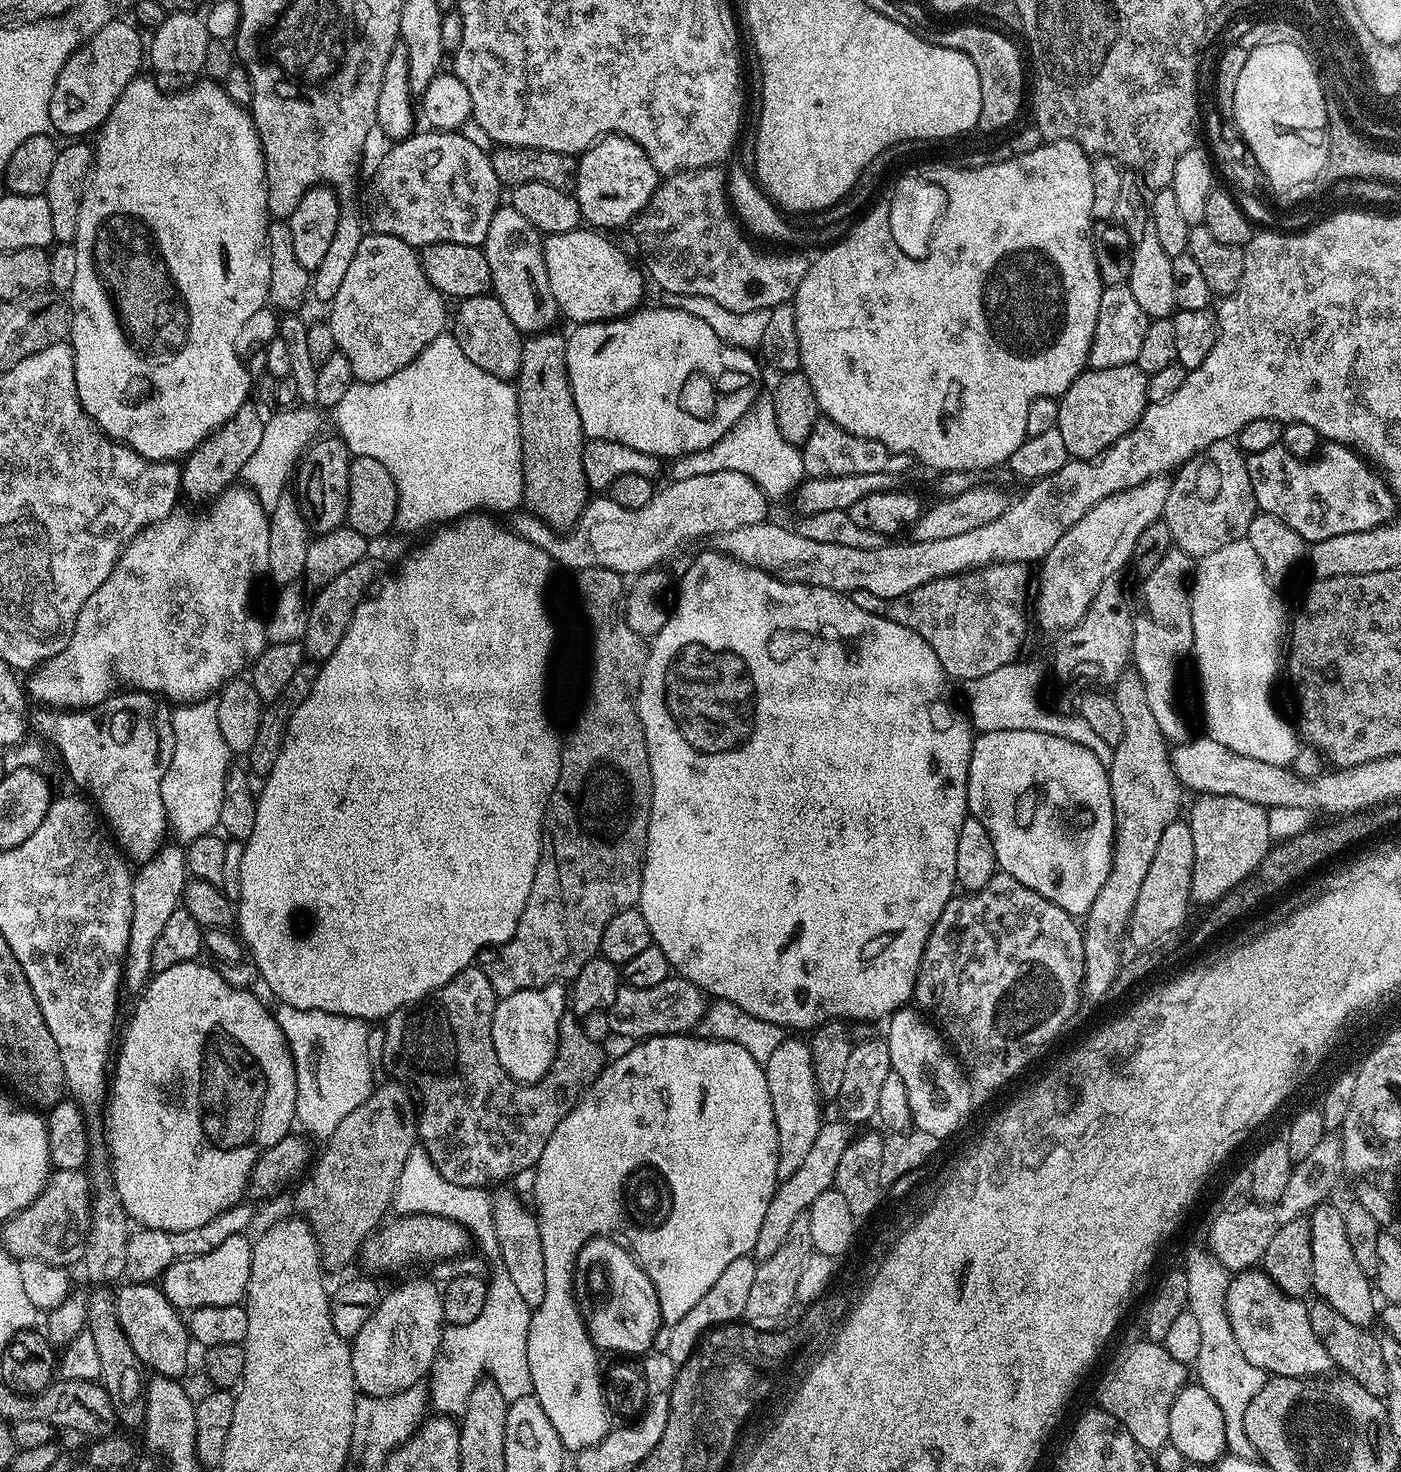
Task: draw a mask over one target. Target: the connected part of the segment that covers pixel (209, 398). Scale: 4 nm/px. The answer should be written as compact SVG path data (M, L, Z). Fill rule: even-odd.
M140 74L137 75L135 80L129 82L126 90L122 90L118 102L112 107L104 123L100 125L98 135L95 137L97 140L96 144L94 143L94 167L91 169L90 175L87 177L82 189L80 209L78 210L78 230L74 241L74 247L78 254L78 267L74 269L74 286L70 293L70 343L74 354L74 382L78 390L80 405L84 413L98 425L100 431L106 433L112 440L117 440L119 444L126 444L129 448L133 448L142 458L176 462L190 455L211 432L217 432L226 421L234 418L234 414L238 414L238 410L242 405L249 403L248 391L249 394L253 391L254 380L252 376L248 377L248 372L244 369L244 364L240 361L239 354L236 353L236 339L239 338L240 331L259 314L260 307L269 303L270 254L268 253L268 225L270 223L270 215L267 208L267 174L264 169L263 148L260 145L256 124L252 121L249 109L238 106L238 102L234 102L230 98L230 94L226 94L223 83L213 82L207 78L201 79L201 84L196 84L193 88L186 89L185 92L176 92L173 96L167 96L155 84L157 81L155 79L152 80L147 80L144 74Z

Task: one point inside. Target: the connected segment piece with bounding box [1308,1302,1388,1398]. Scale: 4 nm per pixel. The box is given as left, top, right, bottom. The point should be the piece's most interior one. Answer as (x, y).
(1356, 1350)

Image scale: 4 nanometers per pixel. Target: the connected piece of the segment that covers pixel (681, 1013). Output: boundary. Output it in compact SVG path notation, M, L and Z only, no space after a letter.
M672 974L653 988L617 988L614 1002L608 1005L606 1011L613 1037L639 1042L647 1040L649 1036L679 1036L691 1033L704 1016L705 1007L705 993L684 977Z

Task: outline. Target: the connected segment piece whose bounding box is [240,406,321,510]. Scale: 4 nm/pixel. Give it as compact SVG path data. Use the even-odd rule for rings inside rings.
M293 406L277 413L277 416L269 415L265 419L262 443L240 471L240 480L255 494L258 502L262 502L262 506L269 510L277 506L278 500L286 493L298 461L321 431L319 430L321 413L315 407Z

